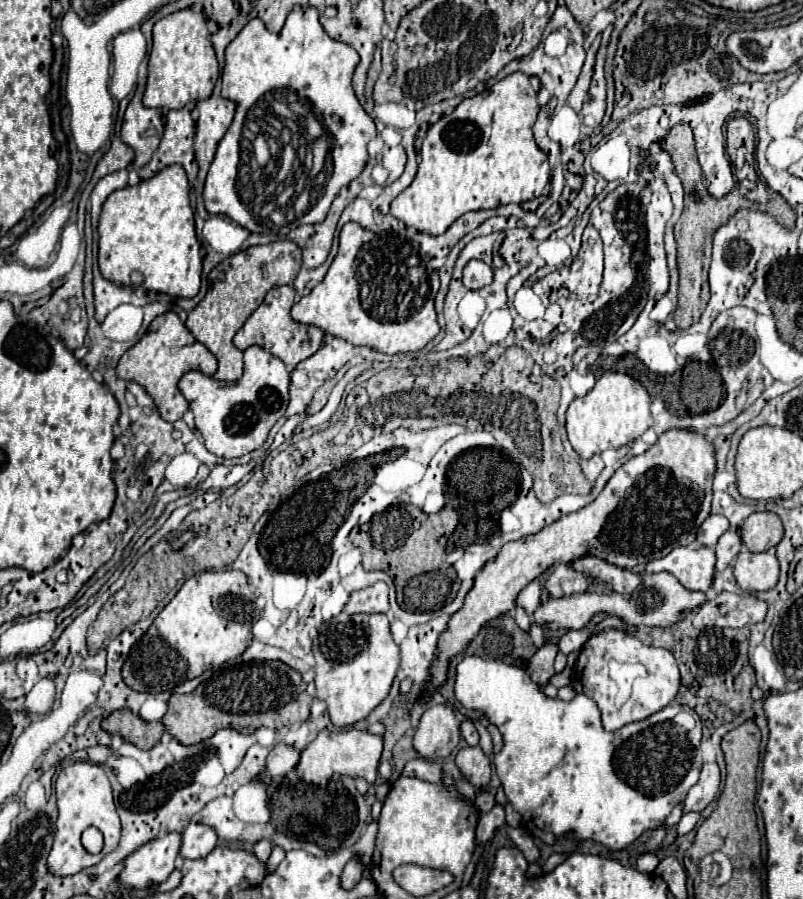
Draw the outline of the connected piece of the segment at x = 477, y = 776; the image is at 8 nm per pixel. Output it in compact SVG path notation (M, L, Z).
M467 746L459 750L457 754L457 766L461 768L461 774L473 784L473 786L487 786L491 780L491 762L489 756L481 750L481 746Z

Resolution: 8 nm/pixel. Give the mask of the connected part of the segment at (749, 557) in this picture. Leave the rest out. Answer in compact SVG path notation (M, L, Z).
M743 548L735 562L735 580L747 592L769 590L779 580L779 562L775 552L749 552Z

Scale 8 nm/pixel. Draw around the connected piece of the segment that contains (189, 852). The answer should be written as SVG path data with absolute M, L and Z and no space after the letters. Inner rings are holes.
M189 822L187 830L183 832L183 844L181 844L181 856L183 858L205 858L219 842L217 832L211 826L205 826L201 822Z

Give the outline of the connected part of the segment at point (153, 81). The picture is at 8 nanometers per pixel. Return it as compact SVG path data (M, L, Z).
M193 8L177 10L155 22L153 46L149 54L149 80L143 94L145 106L173 110L211 96L219 76L219 64L205 22L205 14L195 12Z

